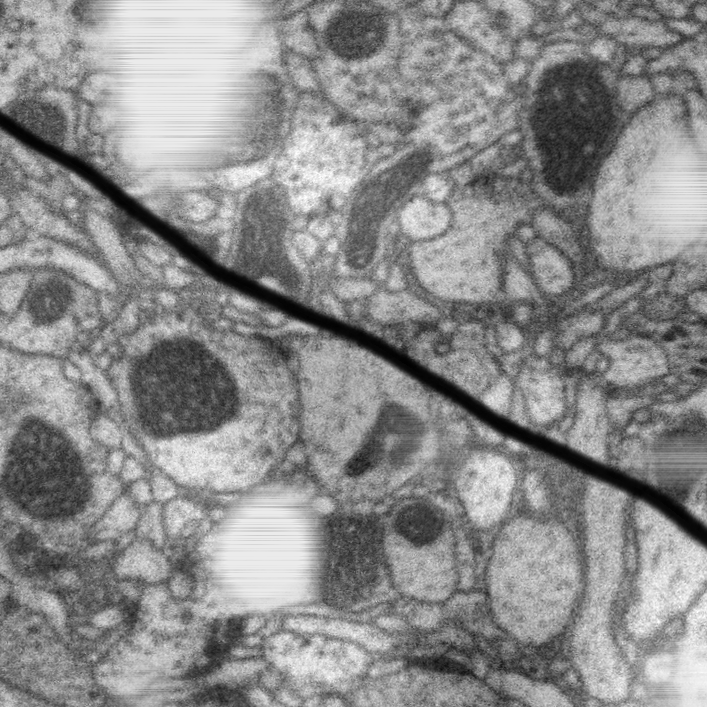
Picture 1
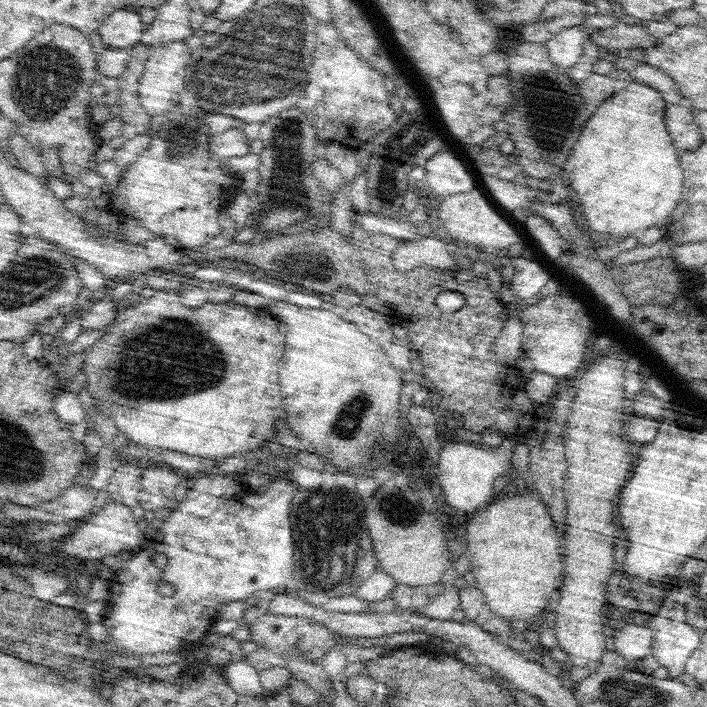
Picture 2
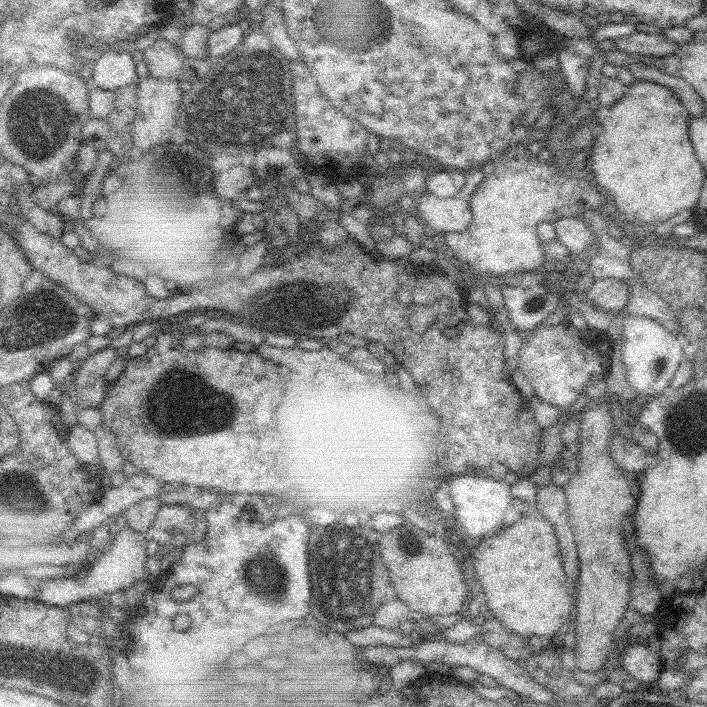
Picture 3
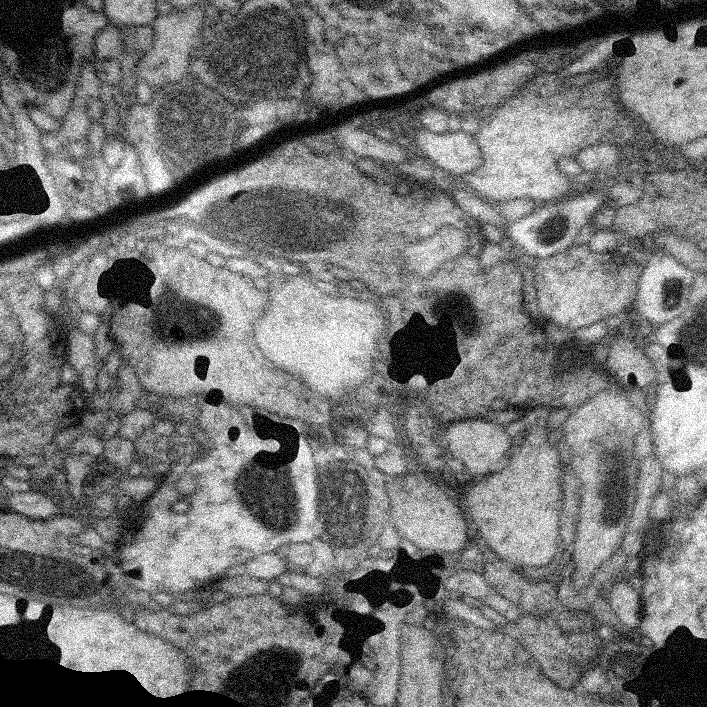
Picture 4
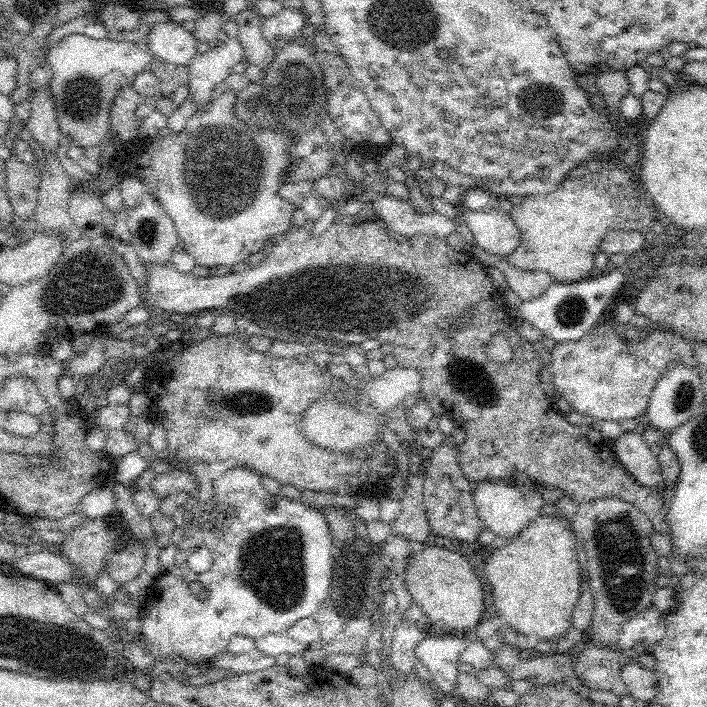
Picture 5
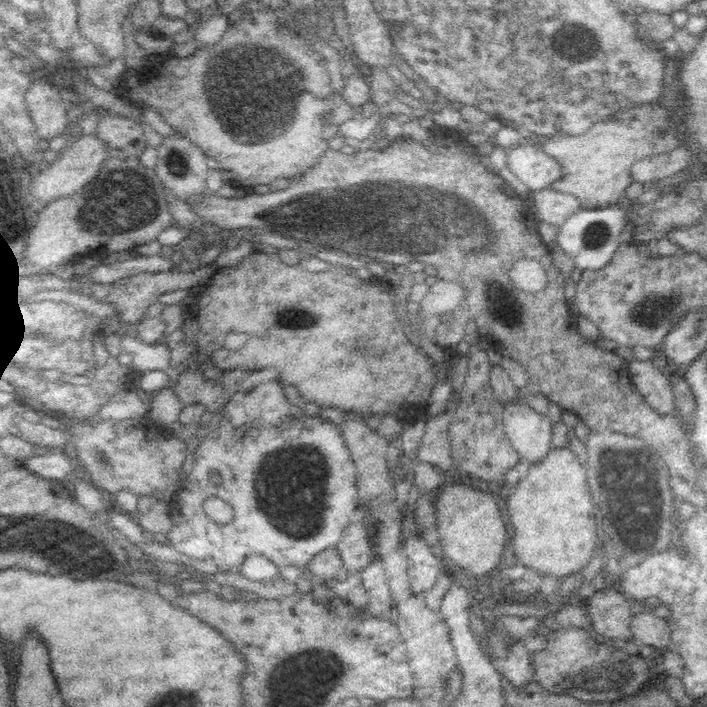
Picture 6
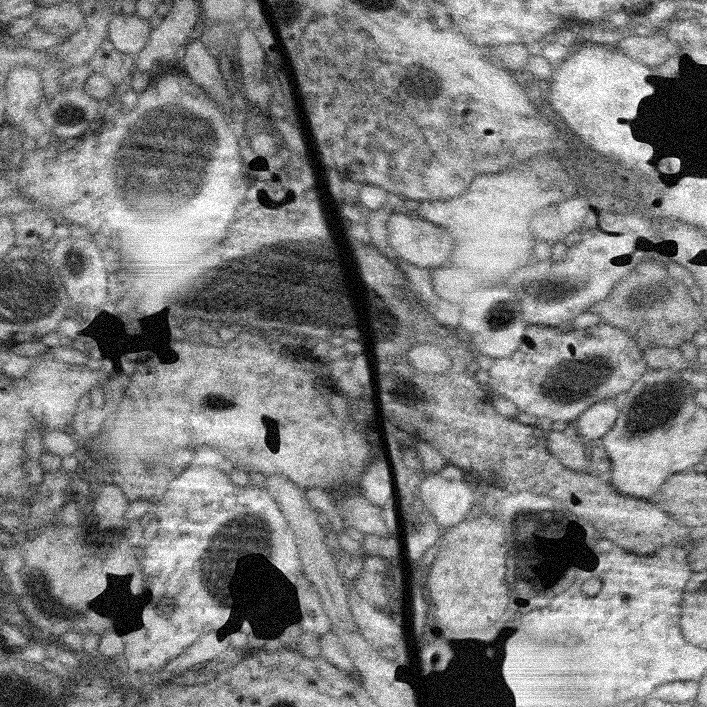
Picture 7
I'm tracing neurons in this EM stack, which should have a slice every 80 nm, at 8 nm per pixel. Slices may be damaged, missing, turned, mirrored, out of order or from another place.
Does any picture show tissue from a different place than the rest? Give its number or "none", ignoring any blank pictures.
none

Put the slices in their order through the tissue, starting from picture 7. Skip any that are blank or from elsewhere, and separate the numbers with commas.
7, 6, 5, 4, 3, 2, 1

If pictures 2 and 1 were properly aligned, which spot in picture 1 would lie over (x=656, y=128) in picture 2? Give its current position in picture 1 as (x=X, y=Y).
(x=687, y=135)

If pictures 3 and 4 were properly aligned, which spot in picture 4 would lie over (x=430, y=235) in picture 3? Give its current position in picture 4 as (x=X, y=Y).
(x=428, y=169)

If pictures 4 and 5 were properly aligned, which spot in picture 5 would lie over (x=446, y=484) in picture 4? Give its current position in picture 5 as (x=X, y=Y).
(x=464, y=549)

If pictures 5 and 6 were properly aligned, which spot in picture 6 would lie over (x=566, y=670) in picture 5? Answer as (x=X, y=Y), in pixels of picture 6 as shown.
(x=578, y=619)

